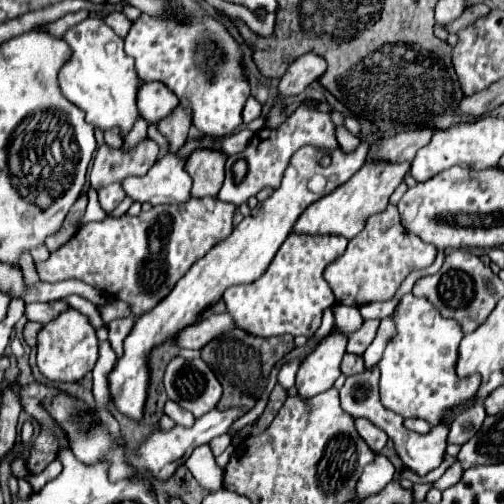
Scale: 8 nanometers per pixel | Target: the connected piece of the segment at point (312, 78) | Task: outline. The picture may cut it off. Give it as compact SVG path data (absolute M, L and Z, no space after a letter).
M314 52L310 54L304 54L300 58L296 58L286 74L280 78L280 96L286 98L286 96L296 96L296 94L302 94L312 82L316 82L324 72L326 72L326 60Z

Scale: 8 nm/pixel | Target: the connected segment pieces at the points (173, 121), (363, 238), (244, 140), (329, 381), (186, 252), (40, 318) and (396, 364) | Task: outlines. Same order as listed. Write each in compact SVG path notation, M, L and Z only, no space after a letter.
M176 106L170 116L166 116L160 122L160 132L168 138L170 142L170 154L178 152L178 148L186 142L188 138L188 130L192 126L192 116L190 110L184 106Z
M388 206L384 212L370 216L362 232L348 240L344 254L326 266L324 280L330 284L338 304L364 306L370 302L390 300L396 294L400 282L412 270L428 268L434 262L434 258L436 248L418 240L418 236L406 232L396 206Z
M245 129L221 140L221 150L227 155L238 154L246 148L248 142L254 136L251 130Z
M334 332L324 338L310 356L306 356L296 374L296 390L304 402L334 386L336 378L340 376L338 368L346 352L346 342L348 340L344 334Z
M190 198L184 204L160 204L140 216L106 218L80 228L66 244L50 252L48 260L34 262L42 282L66 278L82 280L126 302L138 318L164 300L188 268L214 244L234 230L234 204L218 198Z
M66 300L54 302L54 304L30 304L30 306L26 306L26 318L32 322L48 324L48 322L56 320L66 310L70 310L70 304Z
M412 292L400 300L392 320L396 324L396 334L386 344L384 356L378 362L382 404L402 418L422 418L430 426L438 426L446 420L448 410L456 406L476 404L482 378L478 374L466 378L456 374L458 344L464 336L460 324L444 318L426 298L418 298Z

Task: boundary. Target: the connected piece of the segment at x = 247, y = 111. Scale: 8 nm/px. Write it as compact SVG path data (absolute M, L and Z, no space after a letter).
M250 96L248 100L246 100L246 106L244 106L244 112L242 112L242 118L244 118L244 124L250 124L252 120L256 120L258 116L260 116L260 112L262 112L262 106L260 106L260 102L254 98L254 96Z

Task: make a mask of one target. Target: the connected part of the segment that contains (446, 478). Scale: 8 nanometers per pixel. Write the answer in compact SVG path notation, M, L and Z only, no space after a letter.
M456 460L444 474L442 474L442 478L440 480L436 480L434 482L434 486L432 488L438 488L440 492L444 492L444 490L448 490L448 488L452 488L454 484L458 484L460 482L460 478L462 478L462 474L464 474L464 468L460 466L460 462Z

